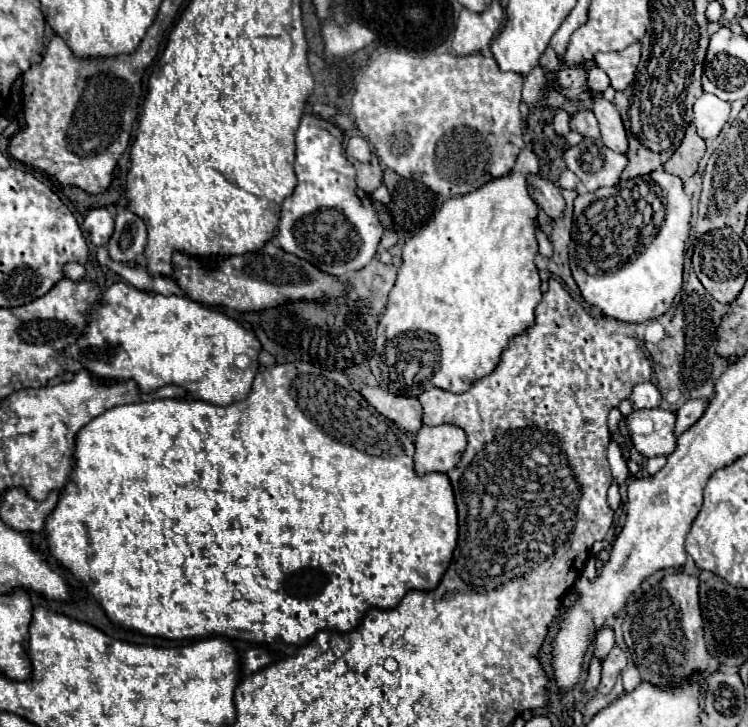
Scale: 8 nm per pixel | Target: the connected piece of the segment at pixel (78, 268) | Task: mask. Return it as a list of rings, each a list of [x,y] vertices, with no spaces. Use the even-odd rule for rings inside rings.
[[[70,262],[70,264],[66,264],[64,266],[64,274],[70,278],[70,280],[74,280],[74,282],[78,282],[78,280],[82,280],[84,278],[84,266],[82,264],[76,264],[76,262]]]

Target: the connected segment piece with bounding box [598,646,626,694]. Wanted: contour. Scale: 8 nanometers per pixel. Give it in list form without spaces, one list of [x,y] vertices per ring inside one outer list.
[[[614,646],[612,652],[602,662],[602,680],[598,686],[600,694],[608,694],[614,688],[614,682],[616,682],[618,674],[624,670],[624,666],[626,666],[626,656],[618,646]]]

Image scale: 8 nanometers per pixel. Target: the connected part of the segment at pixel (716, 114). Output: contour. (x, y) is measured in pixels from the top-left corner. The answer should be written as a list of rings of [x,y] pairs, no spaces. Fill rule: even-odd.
[[[702,94],[694,104],[694,126],[704,140],[716,138],[728,116],[730,102],[724,102],[714,94]]]

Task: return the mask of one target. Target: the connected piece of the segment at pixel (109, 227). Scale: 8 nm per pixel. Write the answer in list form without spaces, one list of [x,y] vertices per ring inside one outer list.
[[[92,208],[86,214],[84,230],[90,234],[90,240],[96,246],[106,246],[114,232],[114,216],[106,208]]]

